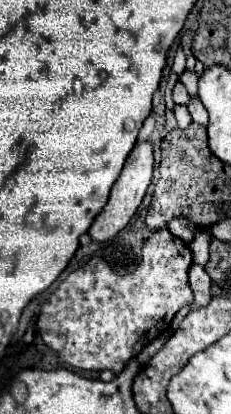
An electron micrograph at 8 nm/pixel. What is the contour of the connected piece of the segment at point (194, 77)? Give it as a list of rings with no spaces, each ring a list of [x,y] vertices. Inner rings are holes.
[[[186,71],[182,73],[180,81],[184,84],[190,96],[198,95],[198,79],[199,76],[194,71]]]

